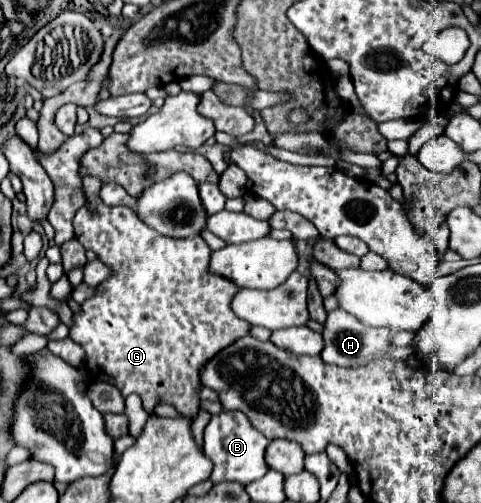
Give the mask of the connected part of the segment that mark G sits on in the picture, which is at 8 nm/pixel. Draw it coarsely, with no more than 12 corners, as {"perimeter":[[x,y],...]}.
{"perimeter":[[91,203],[112,274],[74,314],[92,382],[196,418],[200,370],[246,336],[210,248]]}

